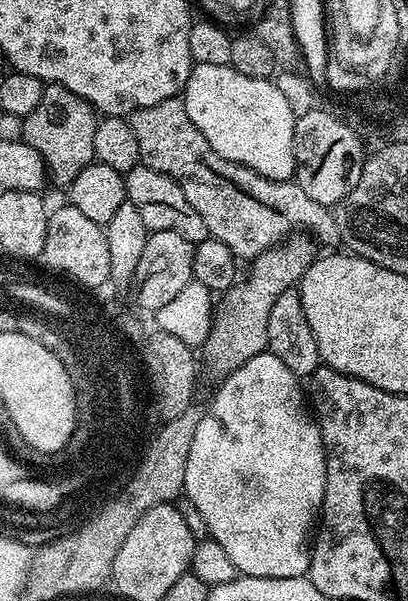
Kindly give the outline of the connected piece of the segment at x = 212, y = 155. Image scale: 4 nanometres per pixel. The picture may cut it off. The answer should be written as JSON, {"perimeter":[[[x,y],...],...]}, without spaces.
{"perimeter":[[[182,97],[161,100],[161,104],[136,110],[129,121],[137,135],[140,163],[175,179],[181,192],[185,192],[185,200],[201,212],[208,235],[221,240],[221,244],[234,252],[236,259],[255,258],[296,232],[306,232],[320,243],[339,242],[334,213],[317,204],[317,200],[309,200],[298,182],[269,180],[241,164],[217,156],[209,140],[201,136],[197,124],[189,120]]]}

